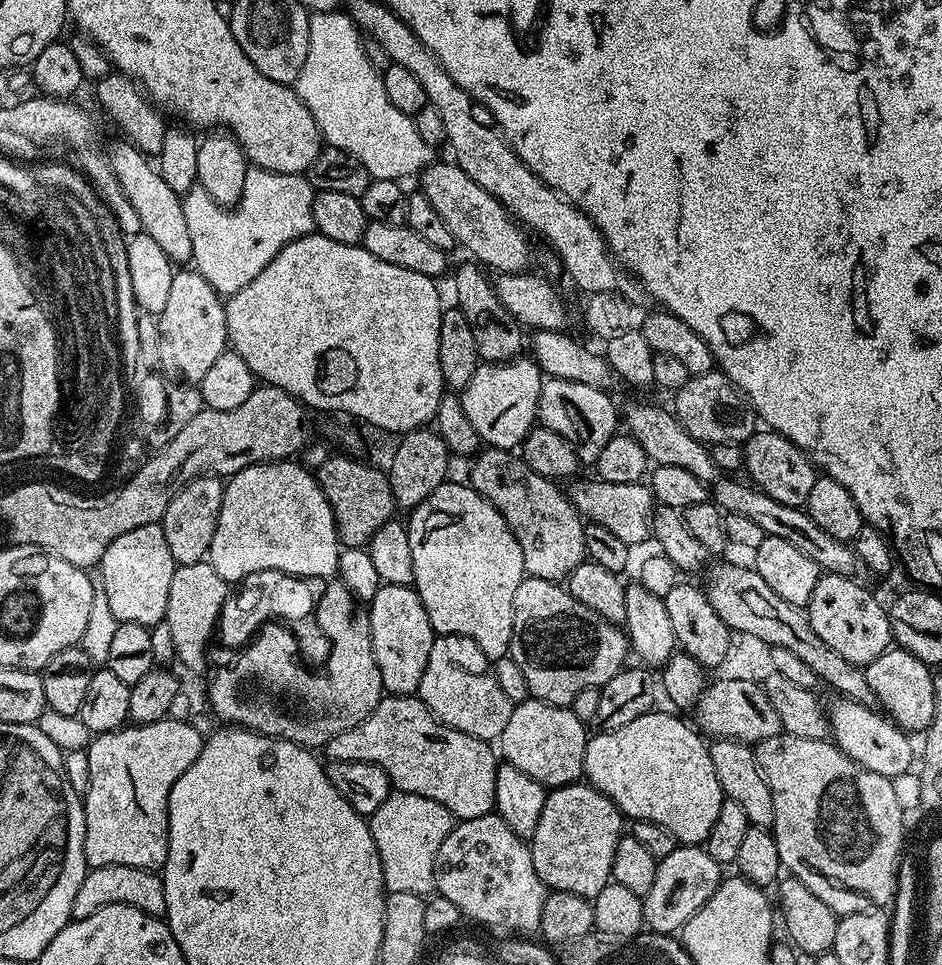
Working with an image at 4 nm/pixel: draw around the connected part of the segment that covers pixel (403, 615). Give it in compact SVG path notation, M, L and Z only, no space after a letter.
M381 583L378 594L374 594L367 607L366 623L372 639L374 662L378 662L378 674L382 674L385 693L394 696L413 695L422 682L426 658L430 658L430 646L437 638L430 626L426 606L422 606L415 587Z

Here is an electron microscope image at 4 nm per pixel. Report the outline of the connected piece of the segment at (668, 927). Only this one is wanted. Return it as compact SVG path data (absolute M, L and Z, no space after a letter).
M678 846L674 854L666 854L656 865L654 883L650 885L650 892L642 899L644 902L644 923L656 932L679 933L680 929L718 890L722 879L722 865L710 858L707 847Z

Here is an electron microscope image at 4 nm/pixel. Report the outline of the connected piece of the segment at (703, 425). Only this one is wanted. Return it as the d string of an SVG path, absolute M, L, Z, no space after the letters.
M713 370L701 376L689 376L686 386L674 393L676 408L674 415L678 422L694 438L709 446L722 442L734 442L743 445L758 431L758 417L752 411L743 392L732 383L729 376L719 370Z

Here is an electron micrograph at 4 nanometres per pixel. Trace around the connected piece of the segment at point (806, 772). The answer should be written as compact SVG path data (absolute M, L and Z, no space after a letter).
M781 734L766 738L755 745L754 751L756 765L774 798L774 822L770 831L776 837L781 865L810 886L840 916L870 908L887 909L897 893L897 873L905 851L903 810L898 806L891 779L866 770L828 740Z

